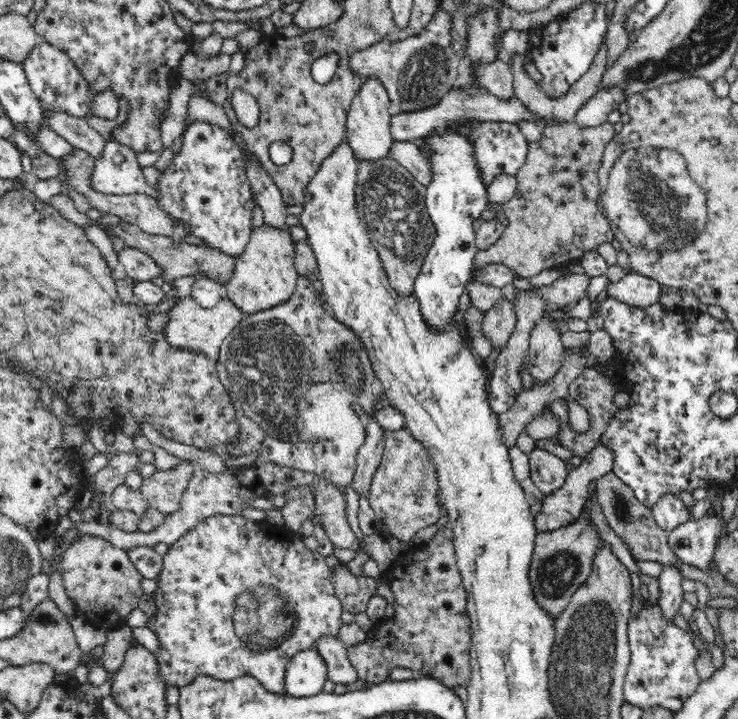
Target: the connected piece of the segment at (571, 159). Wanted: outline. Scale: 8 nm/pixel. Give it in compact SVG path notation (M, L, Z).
M564 121L542 130L542 139L529 144L524 166L515 176L517 191L514 198L499 206L508 218L508 227L496 244L479 250L473 262L472 278L465 290L471 305L482 314L503 297L503 292L498 286L475 280L474 271L491 264L503 264L522 278L531 278L558 264L578 261L584 252L596 251L601 244L611 243L615 238L611 223L598 208L598 198L602 194L598 168L604 148L615 135L614 126L604 122L596 127L582 128L574 121Z

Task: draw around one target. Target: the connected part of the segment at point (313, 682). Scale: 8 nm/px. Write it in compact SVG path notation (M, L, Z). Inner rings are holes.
M316 648L304 649L296 653L284 672L285 694L304 698L321 693L327 680L327 668L324 659Z

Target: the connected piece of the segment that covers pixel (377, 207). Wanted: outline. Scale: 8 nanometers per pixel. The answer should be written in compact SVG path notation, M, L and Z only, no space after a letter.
M390 156L374 162L359 162L357 212L366 226L366 234L378 251L389 283L400 297L413 294L416 277L421 273L425 256L435 239L436 227L425 205L426 193L427 188Z

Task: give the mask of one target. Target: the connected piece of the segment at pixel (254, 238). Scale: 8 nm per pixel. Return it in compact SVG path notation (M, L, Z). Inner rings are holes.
M266 224L252 229L244 252L235 257L230 280L223 283L224 296L227 296L246 317L271 309L280 303L287 303L295 293L300 277L294 267L294 252L294 242L288 229L280 230Z

